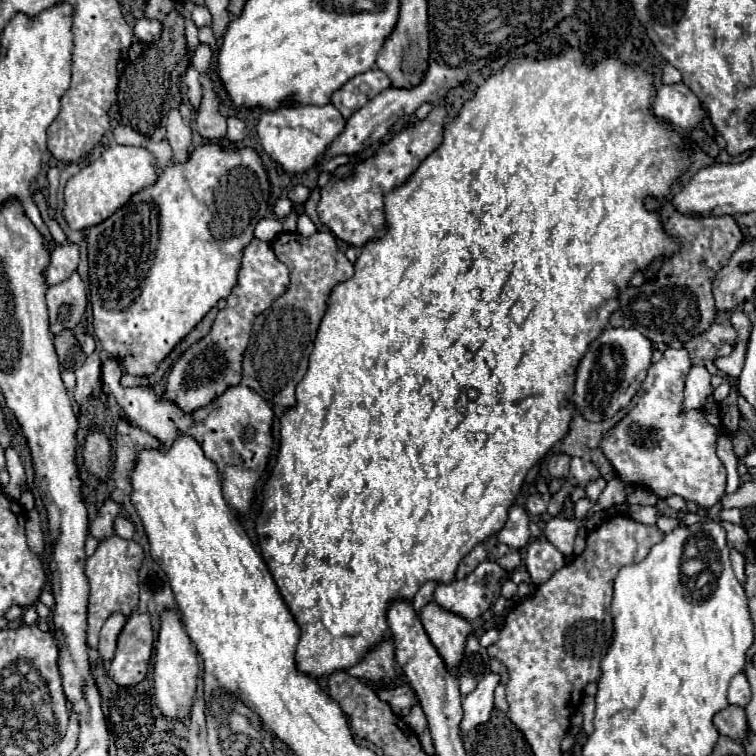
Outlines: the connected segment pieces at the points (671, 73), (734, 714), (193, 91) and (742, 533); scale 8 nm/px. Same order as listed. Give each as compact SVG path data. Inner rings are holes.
M671 64L663 66L663 84L679 84L681 82L681 72L673 68Z
M727 706L713 716L713 724L719 734L729 736L731 740L745 740L747 738L747 716L741 706Z
M189 66L187 74L185 74L185 96L187 102L191 104L191 108L195 112L199 112L199 104L201 104L201 84L199 84L199 74L193 66Z
M722 520L720 522L727 532L728 541L732 543L733 548L742 553L749 543L749 536L746 529L742 525L732 524Z

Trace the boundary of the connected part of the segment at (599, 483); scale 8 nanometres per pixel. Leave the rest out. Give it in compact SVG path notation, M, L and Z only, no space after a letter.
M602 477L597 478L597 480L593 480L591 484L587 484L587 486L585 486L585 496L587 496L589 500L593 500L593 502L595 502L595 500L599 498L599 494L601 494L605 489L606 485L607 482L606 480L603 480Z

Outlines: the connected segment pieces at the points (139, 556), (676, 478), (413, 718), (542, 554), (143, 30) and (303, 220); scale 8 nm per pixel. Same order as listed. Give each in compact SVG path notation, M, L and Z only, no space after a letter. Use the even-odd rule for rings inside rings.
M111 536L107 540L101 540L95 554L87 558L85 574L89 578L89 628L87 628L87 644L97 646L99 644L99 630L105 624L105 620L115 612L121 610L125 614L131 614L137 608L139 602L139 586L137 586L137 574L143 564L143 548L135 540L123 540L119 536Z
M667 348L663 358L649 368L649 374L643 382L643 394L637 400L635 408L625 414L611 430L607 430L599 442L601 452L613 464L617 476L633 486L645 486L657 494L657 498L681 496L683 500L691 500L701 508L711 508L719 502L725 492L725 466L715 454L715 442L721 434L721 410L709 412L707 408L699 410L683 410L683 388L685 378L691 368L691 358L685 348L673 350Z
M419 704L413 706L411 712L407 716L403 716L403 720L405 720L407 726L411 726L415 730L415 734L423 734L423 730L427 728L427 718L425 718L425 714L423 714Z
M537 538L527 546L525 566L531 582L543 584L565 566L565 558L559 554L559 550L555 550L555 546L551 546L551 542L547 542L545 538Z
M141 18L135 24L135 38L141 42L157 42L161 36L161 22L157 20L149 20L149 18Z
M301 214L301 216L299 216L297 230L299 230L299 234L303 234L303 236L311 236L311 234L315 234L315 232L317 232L315 224L309 220L309 216L307 216L307 214Z

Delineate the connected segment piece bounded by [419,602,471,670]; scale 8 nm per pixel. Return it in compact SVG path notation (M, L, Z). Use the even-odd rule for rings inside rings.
M427 602L419 614L425 632L429 634L433 646L439 650L441 658L447 662L449 670L457 670L457 664L463 656L467 636L471 634L471 624L435 602Z

